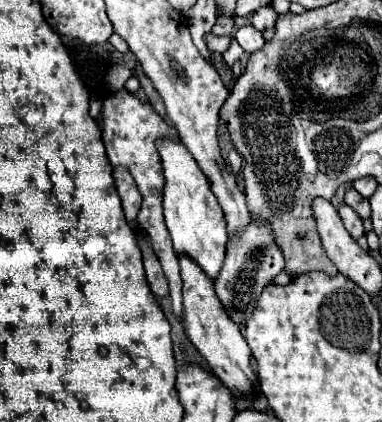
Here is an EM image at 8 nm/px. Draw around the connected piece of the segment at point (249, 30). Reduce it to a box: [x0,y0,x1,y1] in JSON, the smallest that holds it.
[235,25,265,53]

